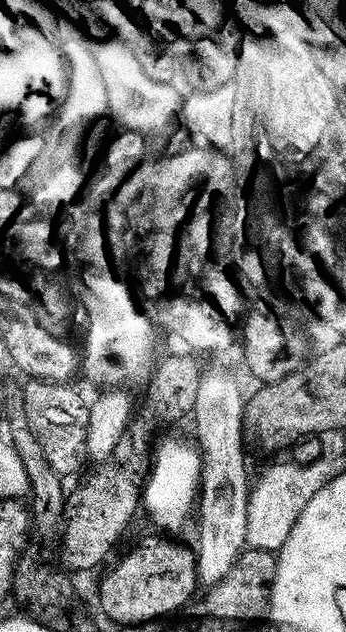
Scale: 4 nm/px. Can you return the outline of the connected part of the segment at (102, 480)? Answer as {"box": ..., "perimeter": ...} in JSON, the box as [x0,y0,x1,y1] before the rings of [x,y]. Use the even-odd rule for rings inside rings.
{"box":[60,420,152,572],"perimeter":[[[133,420],[114,445],[114,451],[75,493],[67,498],[60,546],[62,566],[69,572],[88,571],[98,566],[131,523],[141,502],[141,492],[152,464],[152,433],[146,420]]]}

